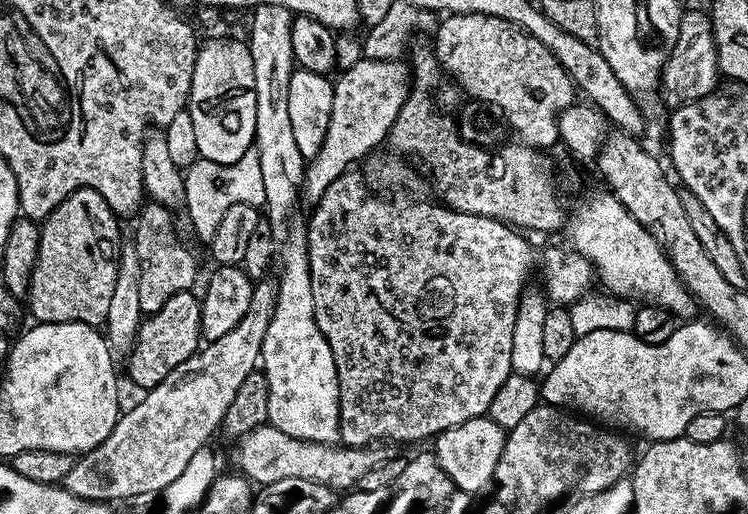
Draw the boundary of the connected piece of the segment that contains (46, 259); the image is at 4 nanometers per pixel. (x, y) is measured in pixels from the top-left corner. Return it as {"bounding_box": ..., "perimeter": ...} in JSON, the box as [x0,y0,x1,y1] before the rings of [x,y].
{"bounding_box":[26,190,122,324],"perimeter":[[[74,190],[40,224],[40,241],[32,277],[28,279],[26,308],[42,324],[82,322],[104,324],[114,294],[116,262],[122,247],[120,224],[98,190]]]}

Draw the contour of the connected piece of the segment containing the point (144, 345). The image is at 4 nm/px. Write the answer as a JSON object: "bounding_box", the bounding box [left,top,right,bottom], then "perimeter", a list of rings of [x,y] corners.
{"bounding_box":[127,291,202,390],"perimeter":[[[195,291],[179,292],[166,302],[157,312],[151,313],[141,323],[140,329],[136,332],[136,340],[132,343],[127,353],[128,376],[140,387],[140,390],[147,390],[158,386],[174,366],[182,366],[186,358],[190,358],[201,347],[202,337],[200,334],[200,301]]]}

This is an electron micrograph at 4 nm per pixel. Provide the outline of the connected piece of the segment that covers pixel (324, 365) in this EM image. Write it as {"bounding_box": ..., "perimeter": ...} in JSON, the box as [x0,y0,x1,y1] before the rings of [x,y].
{"bounding_box":[246,5,340,444],"perimeter":[[[260,5],[251,13],[252,16],[252,33],[249,36],[246,36],[246,43],[248,49],[250,50],[250,54],[254,58],[254,86],[256,87],[256,105],[258,106],[258,114],[256,115],[256,139],[254,141],[254,147],[256,149],[256,153],[258,154],[258,162],[262,166],[262,190],[264,191],[264,203],[263,207],[266,209],[266,219],[269,224],[272,225],[273,229],[277,233],[284,232],[284,245],[279,245],[278,248],[278,262],[280,258],[280,276],[278,275],[278,279],[276,280],[276,305],[274,306],[274,312],[272,317],[270,318],[270,324],[266,326],[266,336],[264,341],[262,342],[262,350],[260,351],[260,364],[262,365],[262,371],[264,373],[264,377],[266,378],[266,382],[268,383],[268,423],[273,424],[278,430],[282,430],[282,434],[288,434],[290,438],[296,438],[298,440],[305,440],[306,442],[314,442],[315,444],[335,444],[340,439],[340,391],[338,390],[338,374],[336,373],[336,367],[334,366],[334,354],[330,354],[330,346],[326,342],[326,338],[322,334],[322,330],[318,330],[318,326],[316,325],[316,319],[314,318],[314,296],[312,294],[312,283],[310,282],[310,268],[308,266],[308,233],[305,231],[303,227],[300,228],[288,228],[288,215],[292,212],[292,207],[295,206],[296,200],[298,204],[298,197],[302,192],[302,185],[304,182],[304,170],[306,167],[306,157],[302,155],[302,153],[298,150],[298,142],[294,142],[294,130],[290,127],[290,112],[286,110],[286,102],[284,101],[284,95],[288,92],[288,83],[290,82],[290,78],[292,77],[292,73],[294,71],[294,61],[292,58],[292,47],[290,46],[290,30],[292,29],[292,18],[293,13],[284,9],[282,6],[276,5]]]}

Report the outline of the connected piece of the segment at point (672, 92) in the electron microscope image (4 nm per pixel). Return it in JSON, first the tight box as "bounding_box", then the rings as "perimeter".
{"bounding_box":[658,11,720,106],"perimeter":[[[685,11],[680,17],[678,38],[668,54],[664,68],[660,71],[658,96],[661,96],[668,106],[688,104],[692,100],[697,100],[713,92],[720,75],[720,61],[716,58],[711,15],[707,11]]]}

